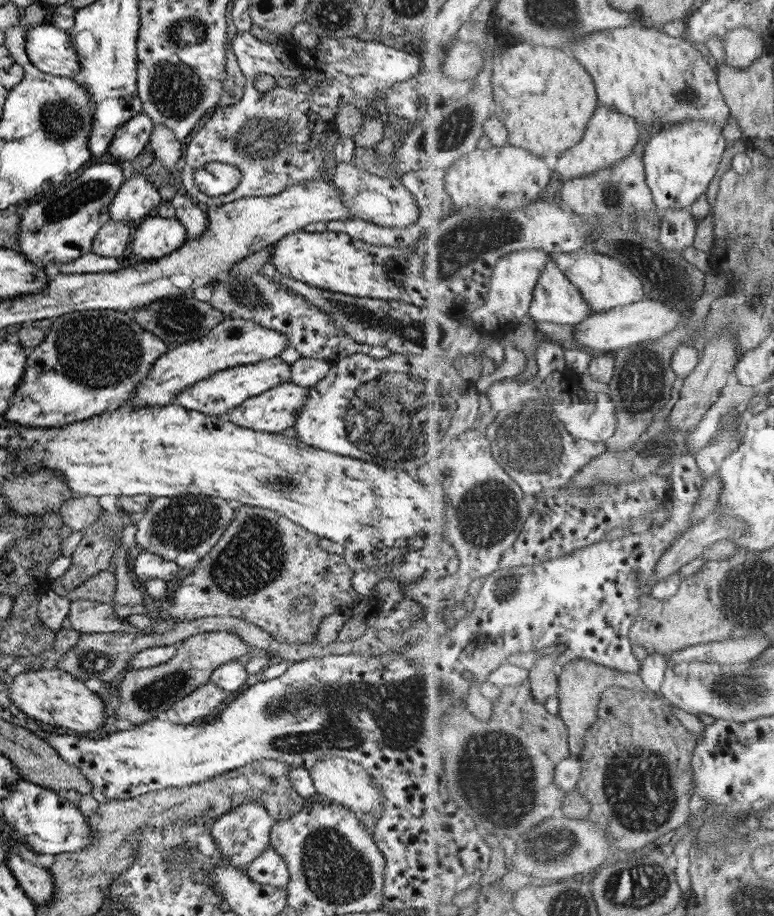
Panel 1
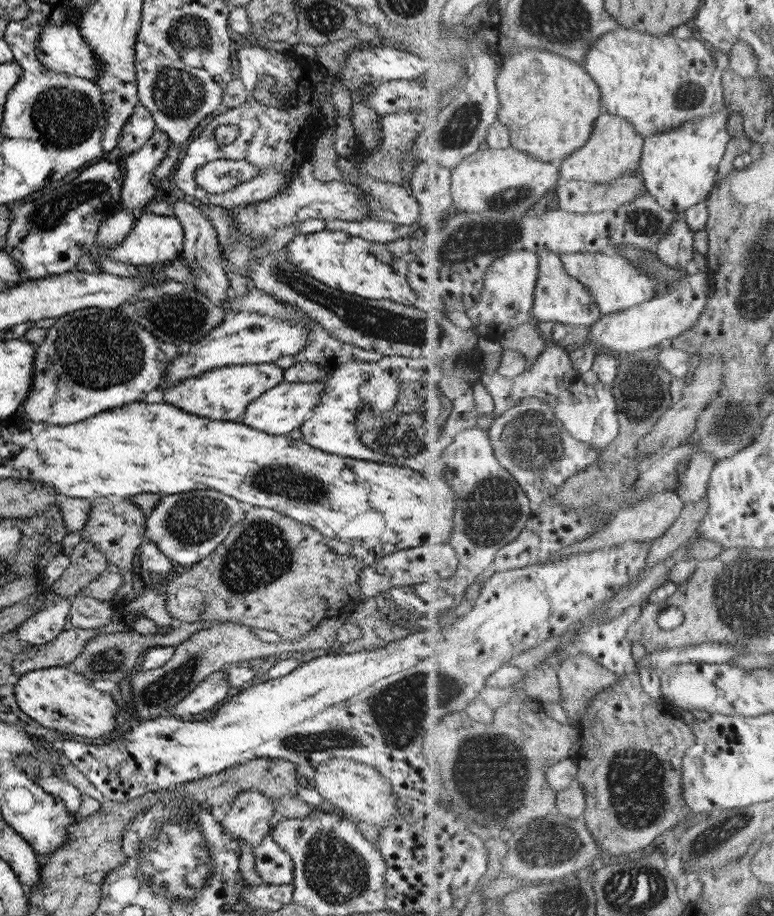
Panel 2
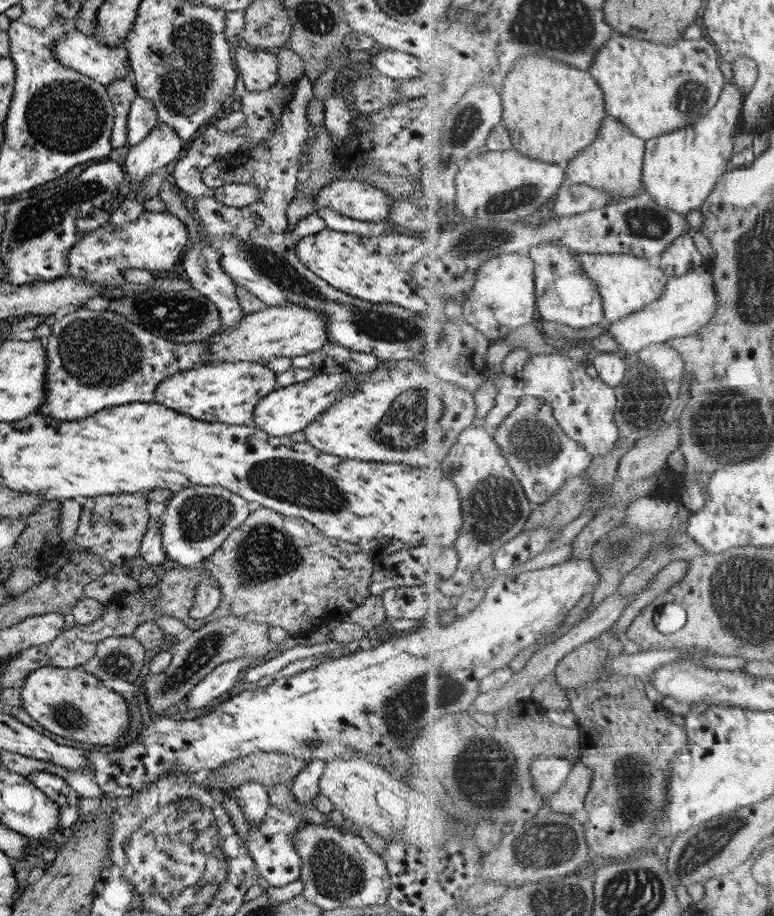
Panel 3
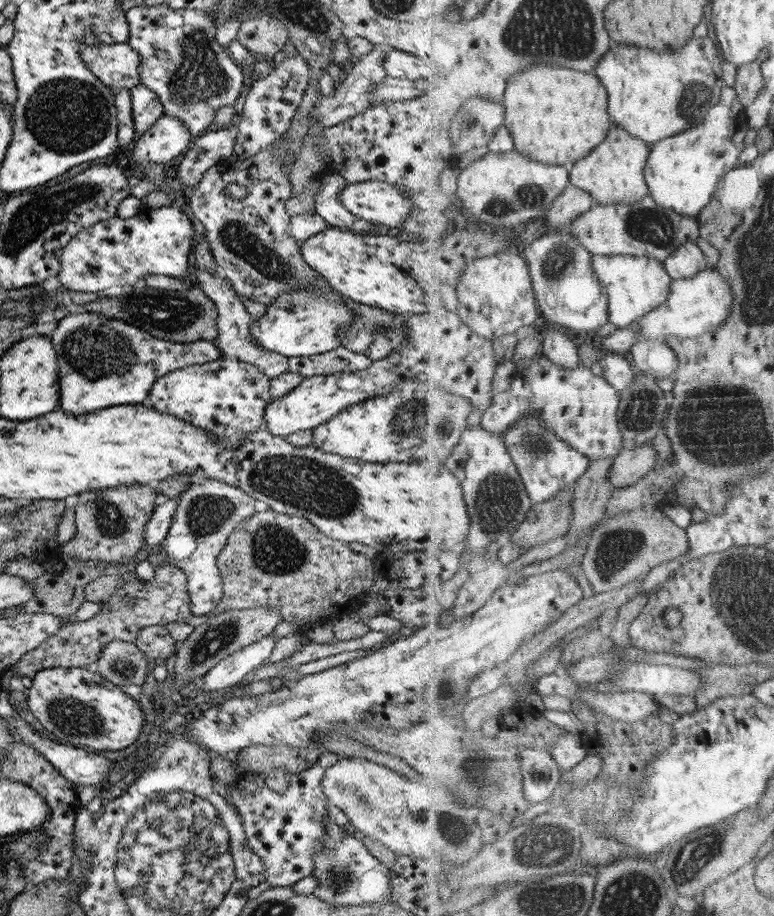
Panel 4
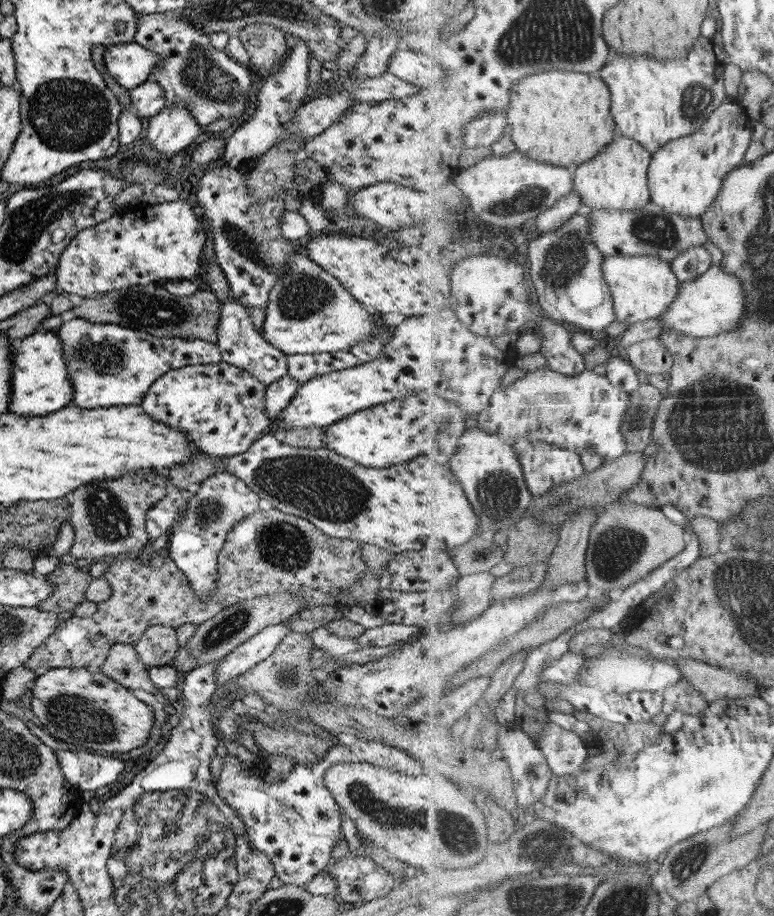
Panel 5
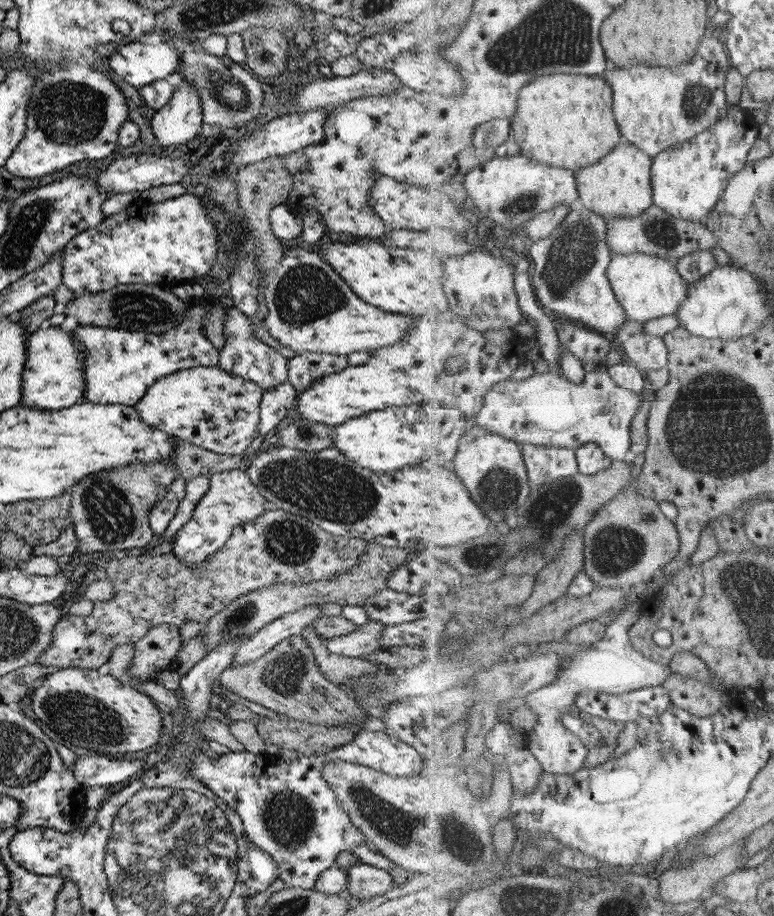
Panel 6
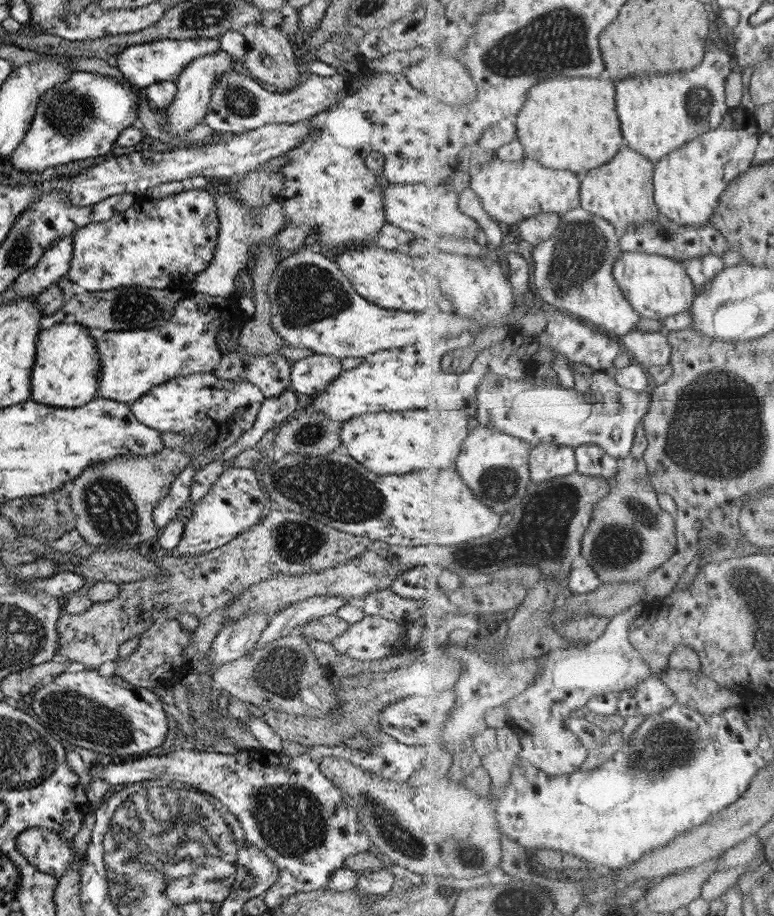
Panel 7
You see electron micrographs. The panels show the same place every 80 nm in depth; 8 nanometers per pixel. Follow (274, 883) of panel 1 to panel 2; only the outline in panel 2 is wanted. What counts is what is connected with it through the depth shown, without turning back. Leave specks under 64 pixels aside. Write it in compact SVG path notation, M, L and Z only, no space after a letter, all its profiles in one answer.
M274 817L270 823L268 834L252 849L255 872L263 883L275 886L290 884L293 876L291 859L277 846L276 842L273 842L272 836L270 836L274 821L277 819L280 818Z

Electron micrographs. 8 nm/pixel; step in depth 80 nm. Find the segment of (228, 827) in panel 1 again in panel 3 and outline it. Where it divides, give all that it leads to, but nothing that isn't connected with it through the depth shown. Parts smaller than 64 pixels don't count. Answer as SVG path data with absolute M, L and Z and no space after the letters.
M247 782L232 790L231 796L241 809L248 826L262 823L268 809L265 787Z

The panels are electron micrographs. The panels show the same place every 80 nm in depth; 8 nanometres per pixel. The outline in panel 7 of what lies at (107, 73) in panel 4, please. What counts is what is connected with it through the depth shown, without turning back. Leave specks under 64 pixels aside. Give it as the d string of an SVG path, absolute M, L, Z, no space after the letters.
M199 37L187 40L156 40L147 43L134 44L124 48L111 63L116 66L124 78L135 88L142 90L152 84L162 83L176 79L178 74L198 56L210 54L220 49L219 41L215 37Z

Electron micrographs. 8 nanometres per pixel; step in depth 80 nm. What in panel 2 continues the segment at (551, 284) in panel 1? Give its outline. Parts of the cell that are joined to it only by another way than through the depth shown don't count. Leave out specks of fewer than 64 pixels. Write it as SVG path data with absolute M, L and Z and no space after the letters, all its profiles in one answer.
M537 250L540 258L537 294L535 296L534 316L543 323L560 322L563 325L591 326L602 318L603 314L589 287L573 278L563 266L561 254L550 250Z

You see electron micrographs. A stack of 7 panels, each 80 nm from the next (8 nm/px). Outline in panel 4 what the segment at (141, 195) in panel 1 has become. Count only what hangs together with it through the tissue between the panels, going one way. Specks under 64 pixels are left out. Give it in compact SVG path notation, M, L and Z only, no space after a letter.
M161 114L131 146L130 167L165 164L187 150L192 140L182 122Z

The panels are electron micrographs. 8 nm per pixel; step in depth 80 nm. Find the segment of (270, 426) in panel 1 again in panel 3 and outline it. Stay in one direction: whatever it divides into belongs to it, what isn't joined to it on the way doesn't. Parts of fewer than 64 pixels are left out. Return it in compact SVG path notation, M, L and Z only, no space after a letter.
M349 373L313 375L300 383L286 387L277 387L263 399L259 399L252 410L252 424L271 437L288 437L294 432L302 431L313 419L318 418L330 404L343 393L356 391L355 377Z

